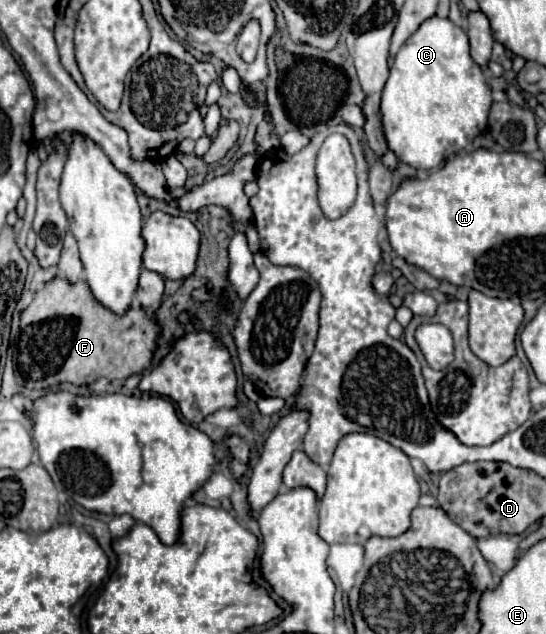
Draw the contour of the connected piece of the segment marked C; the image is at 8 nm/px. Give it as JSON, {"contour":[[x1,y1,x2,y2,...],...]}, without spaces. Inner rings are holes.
{"contour":[[431,17,405,41,395,55,391,75,383,87,381,97,381,123,389,149,399,161,421,169,439,167,445,155,461,151,469,141,487,129,487,115,491,107,491,91,477,63,469,55,469,39,461,27,449,19]]}

